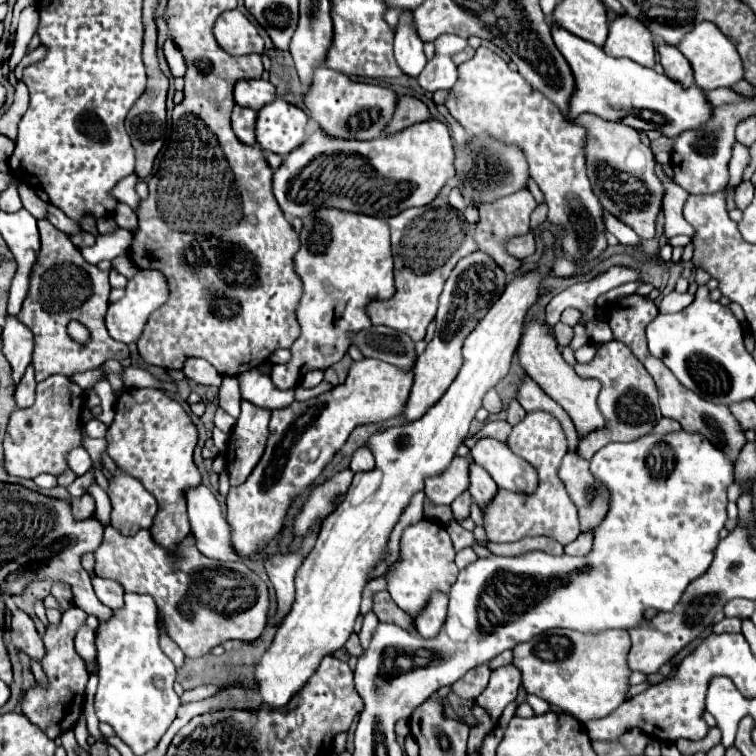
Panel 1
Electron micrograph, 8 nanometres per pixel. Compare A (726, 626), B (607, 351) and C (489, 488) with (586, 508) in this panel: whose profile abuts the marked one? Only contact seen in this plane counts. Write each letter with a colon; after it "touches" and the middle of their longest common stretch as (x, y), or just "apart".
A: apart
B: touches (580, 456)
C: apart

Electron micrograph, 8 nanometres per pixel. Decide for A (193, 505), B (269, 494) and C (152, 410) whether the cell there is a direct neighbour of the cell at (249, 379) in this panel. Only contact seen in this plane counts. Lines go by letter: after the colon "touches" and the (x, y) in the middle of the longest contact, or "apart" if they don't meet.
A: apart
B: touches (283, 407)
C: apart

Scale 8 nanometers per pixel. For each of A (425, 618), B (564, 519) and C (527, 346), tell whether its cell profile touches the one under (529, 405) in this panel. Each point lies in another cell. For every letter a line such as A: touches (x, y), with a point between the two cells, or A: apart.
A: apart
B: touches (559, 424)
C: touches (556, 403)

